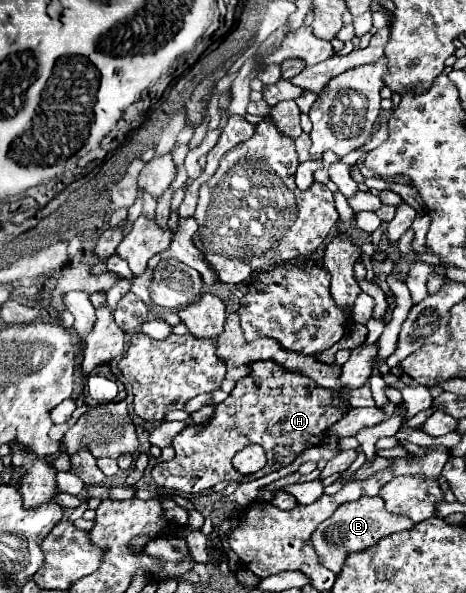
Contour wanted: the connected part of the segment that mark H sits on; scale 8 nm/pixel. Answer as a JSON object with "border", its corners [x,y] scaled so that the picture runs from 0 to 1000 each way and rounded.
{"border":[[[552,609],[543,629],[530,639],[509,642],[496,666],[461,686],[461,700],[448,713],[406,713],[401,727],[388,727],[371,740],[376,771],[328,788],[328,815],[423,835],[470,811],[521,811],[496,777],[504,764],[539,744],[564,750],[573,764],[573,784],[543,801],[545,808],[564,804],[629,781],[655,757],[689,750],[697,727],[740,696],[745,693],[719,693],[719,686],[710,686],[710,656],[667,646],[655,632],[607,626],[590,612]]]}

